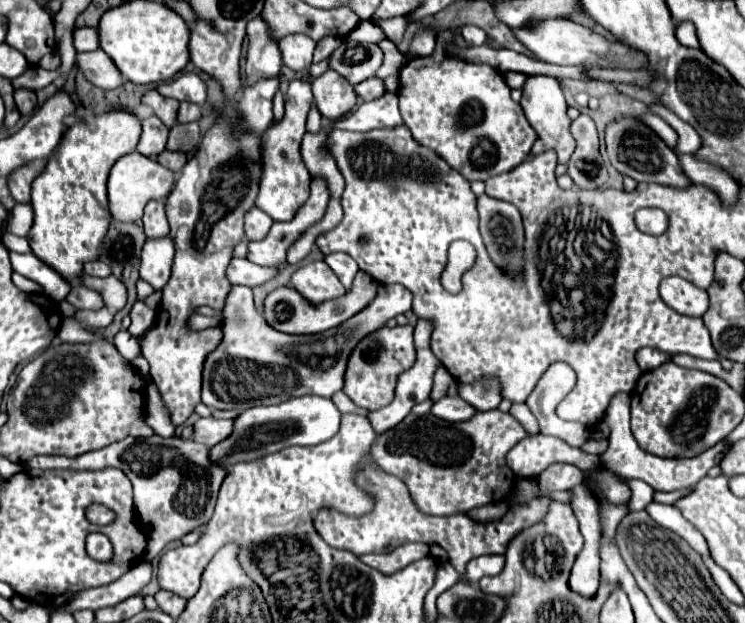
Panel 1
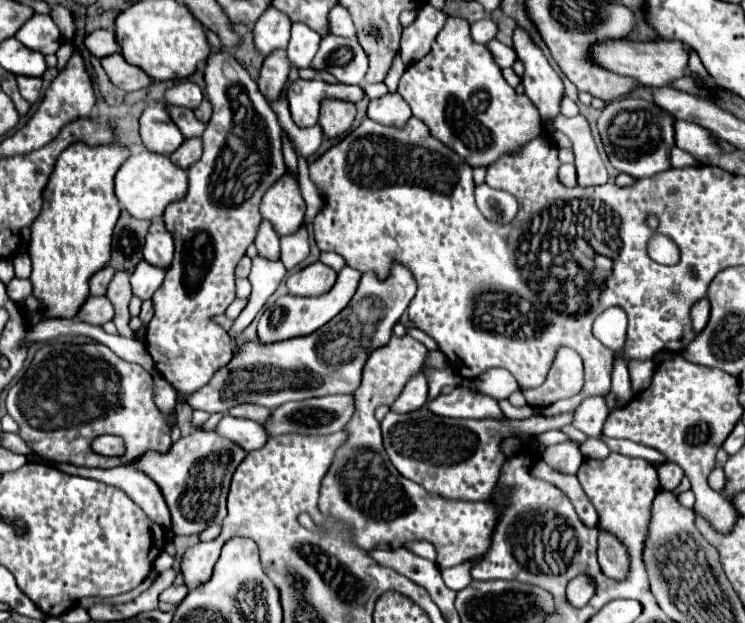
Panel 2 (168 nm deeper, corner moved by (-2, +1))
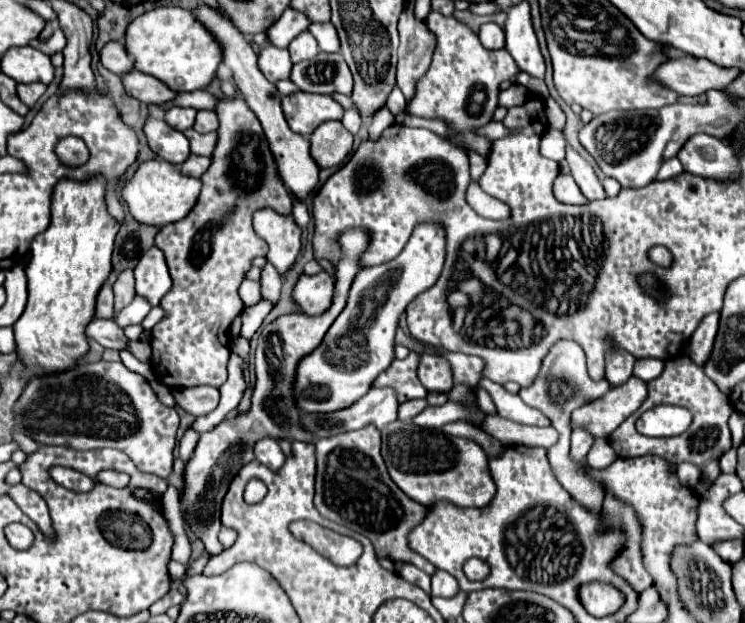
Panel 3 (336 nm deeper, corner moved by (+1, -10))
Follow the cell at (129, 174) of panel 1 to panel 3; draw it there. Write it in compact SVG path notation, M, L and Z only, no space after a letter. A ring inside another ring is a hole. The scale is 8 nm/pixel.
M150 159L150 161L140 163L136 173L132 175L132 179L122 187L122 201L126 203L130 215L138 223L162 227L162 225L182 219L190 213L190 209L196 203L200 187L202 187L200 179L182 175L178 165L166 163L164 159Z

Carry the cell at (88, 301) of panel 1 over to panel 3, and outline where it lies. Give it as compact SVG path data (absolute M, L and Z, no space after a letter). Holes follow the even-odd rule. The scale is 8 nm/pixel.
M94 317L86 325L86 337L98 341L102 347L126 349L126 337L124 337L122 329L114 323L114 319L98 319L98 317Z

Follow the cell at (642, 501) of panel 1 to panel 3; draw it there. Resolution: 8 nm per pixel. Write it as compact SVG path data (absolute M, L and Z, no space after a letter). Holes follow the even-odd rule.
M688 463L678 465L676 475L678 475L678 481L682 481L684 487L694 487L696 481L698 481L698 469L694 465L688 465Z

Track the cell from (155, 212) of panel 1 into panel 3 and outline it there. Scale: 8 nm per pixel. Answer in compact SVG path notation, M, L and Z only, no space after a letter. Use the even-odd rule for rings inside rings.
M150 247L146 253L142 253L142 257L134 267L134 275L136 275L136 293L146 297L154 307L172 285L166 267L166 257L158 247Z

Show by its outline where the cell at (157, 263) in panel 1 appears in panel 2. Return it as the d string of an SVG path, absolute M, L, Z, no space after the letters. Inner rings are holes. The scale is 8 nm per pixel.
M141 260L137 264L137 268L133 270L129 282L131 282L131 290L133 290L133 296L141 298L141 300L149 300L155 290L161 286L165 278L165 270L161 268L153 268L151 264L147 264L145 260Z

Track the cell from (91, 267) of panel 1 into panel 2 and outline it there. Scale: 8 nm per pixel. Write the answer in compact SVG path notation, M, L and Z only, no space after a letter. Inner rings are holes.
M105 266L101 268L93 278L91 278L91 294L93 296L105 296L107 292L107 286L109 286L109 280L113 278L115 270L111 266Z

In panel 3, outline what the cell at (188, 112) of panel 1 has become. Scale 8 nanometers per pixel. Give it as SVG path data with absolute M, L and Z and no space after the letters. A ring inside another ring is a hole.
M200 109L198 115L196 115L194 129L196 129L198 133L216 131L216 129L218 129L218 117L216 117L216 113L214 113L214 111L208 111L208 109Z

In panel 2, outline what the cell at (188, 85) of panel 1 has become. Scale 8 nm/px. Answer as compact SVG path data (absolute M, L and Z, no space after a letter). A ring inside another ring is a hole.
M189 80L169 88L165 92L165 100L169 100L169 104L173 106L183 106L183 108L191 108L195 110L197 104L201 104L203 100L203 94L201 94L201 88Z

